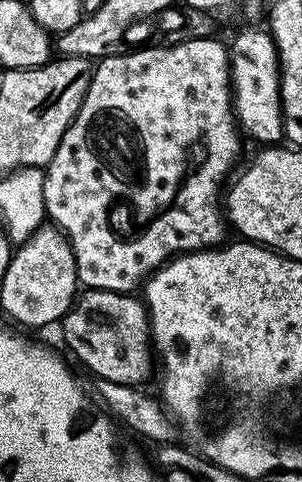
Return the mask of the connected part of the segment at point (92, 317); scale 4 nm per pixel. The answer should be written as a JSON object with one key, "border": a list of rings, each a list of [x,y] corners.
{"border":[[[89,288],[83,289],[81,293],[74,299],[74,305],[70,307],[69,312],[63,316],[60,329],[62,329],[62,338],[66,341],[66,346],[87,366],[88,369],[94,373],[95,379],[103,378],[104,380],[112,380],[116,384],[128,384],[129,386],[141,387],[142,381],[149,376],[150,373],[155,373],[156,370],[156,355],[152,349],[152,343],[150,341],[150,315],[148,313],[148,307],[141,297],[135,296],[130,292],[123,292],[120,290],[91,290]]]}

